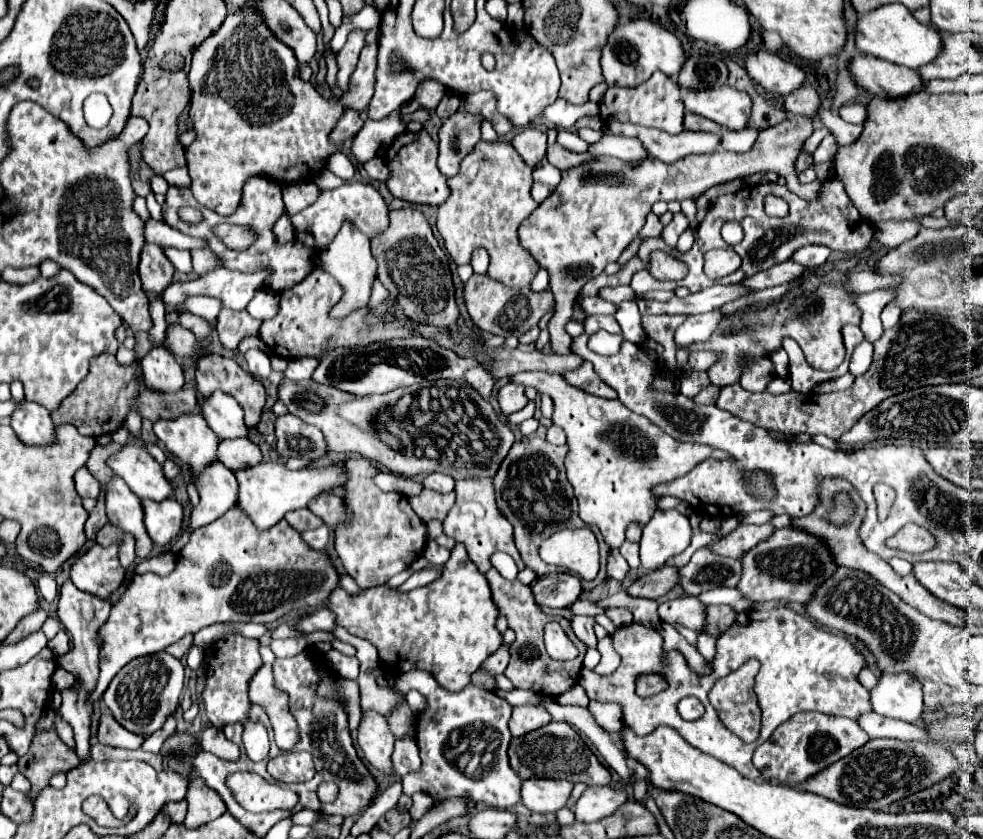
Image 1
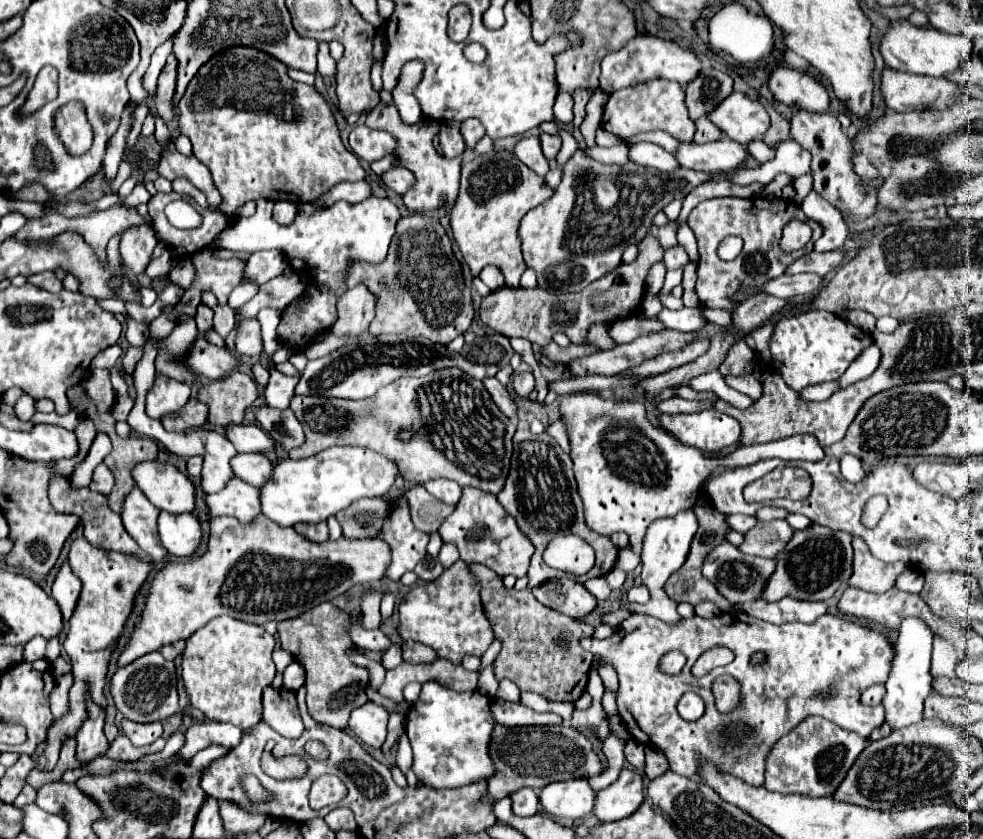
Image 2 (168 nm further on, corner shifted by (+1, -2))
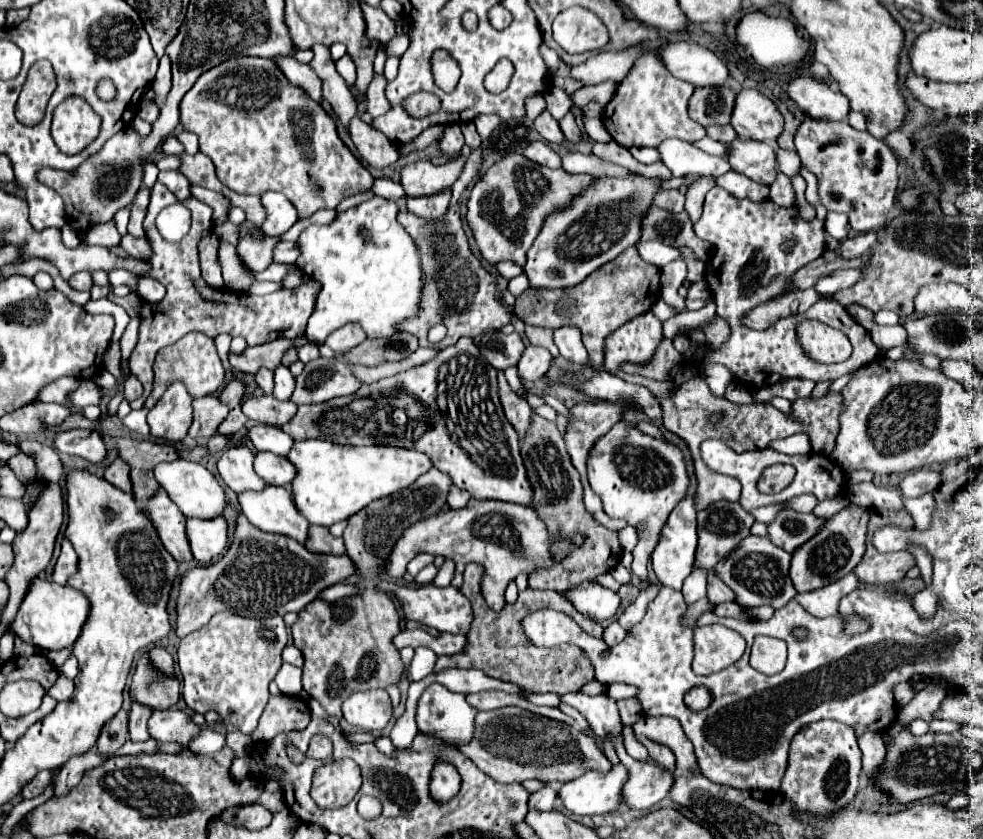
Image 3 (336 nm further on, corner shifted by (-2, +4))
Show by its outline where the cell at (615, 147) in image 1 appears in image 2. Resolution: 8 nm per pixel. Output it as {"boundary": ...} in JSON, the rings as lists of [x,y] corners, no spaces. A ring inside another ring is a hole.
{"boundary":[[[635,143],[631,145],[629,157],[633,163],[641,163],[643,167],[651,167],[657,171],[677,171],[681,165],[675,159],[675,155],[671,155],[669,151],[665,151],[663,147],[655,145],[655,143]]]}

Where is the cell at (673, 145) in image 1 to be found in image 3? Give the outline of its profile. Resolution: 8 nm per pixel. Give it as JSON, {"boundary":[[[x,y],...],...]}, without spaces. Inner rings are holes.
{"boundary":[[[736,139],[728,145],[728,153],[724,157],[730,161],[732,171],[742,173],[758,183],[770,185],[776,177],[776,155],[768,143]]]}

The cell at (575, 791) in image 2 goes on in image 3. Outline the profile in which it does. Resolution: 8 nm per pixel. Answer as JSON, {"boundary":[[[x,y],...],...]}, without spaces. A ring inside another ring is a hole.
{"boundary":[[[618,763],[608,773],[588,771],[558,789],[562,805],[574,815],[608,813],[620,805],[620,789],[626,783],[626,769]]]}

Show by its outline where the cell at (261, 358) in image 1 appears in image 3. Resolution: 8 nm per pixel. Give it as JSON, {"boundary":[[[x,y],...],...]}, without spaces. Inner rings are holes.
{"boundary":[[[260,369],[256,373],[256,383],[260,385],[260,389],[264,393],[272,393],[272,387],[274,387],[274,373],[270,369]]]}

